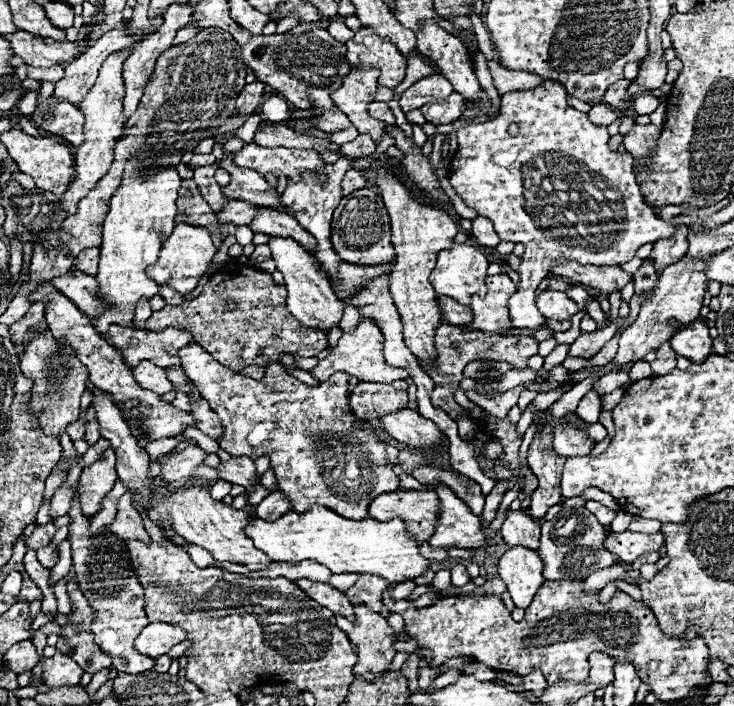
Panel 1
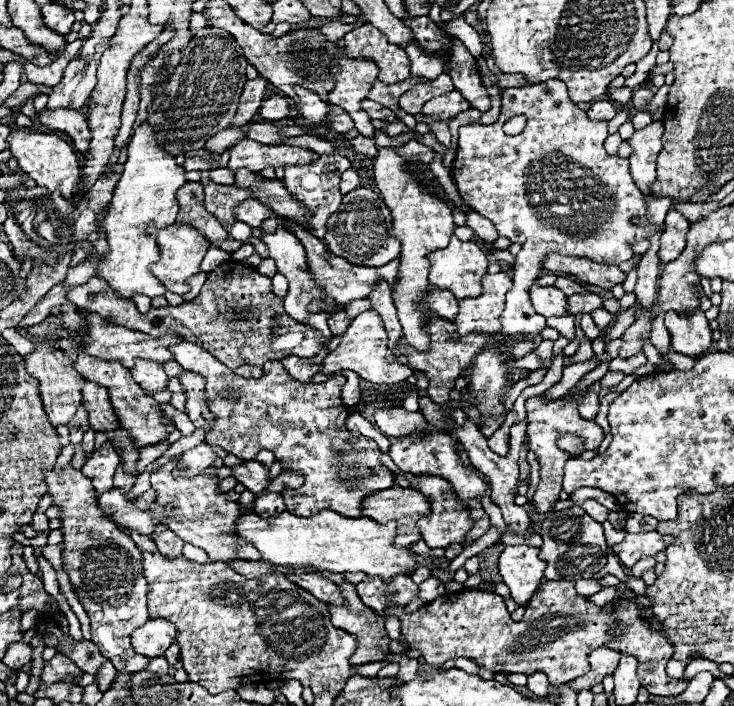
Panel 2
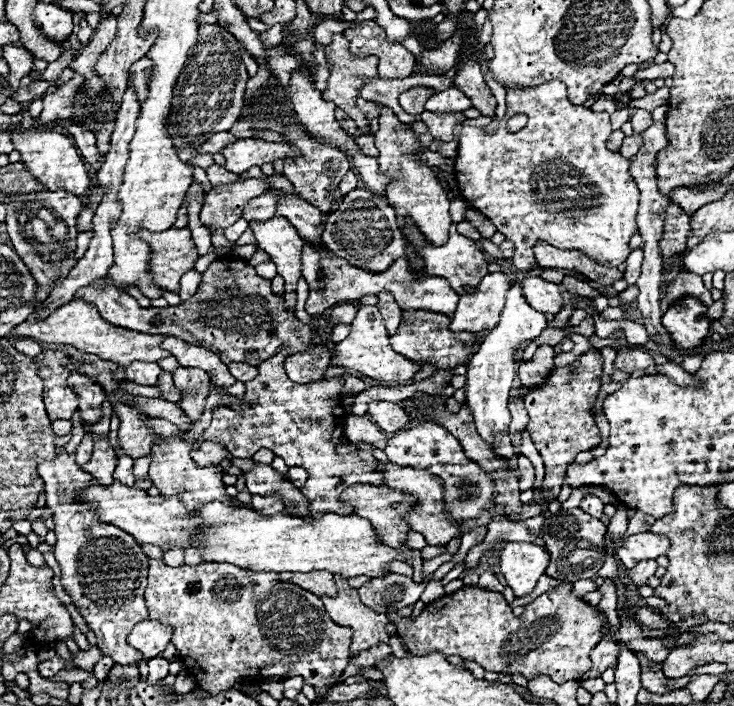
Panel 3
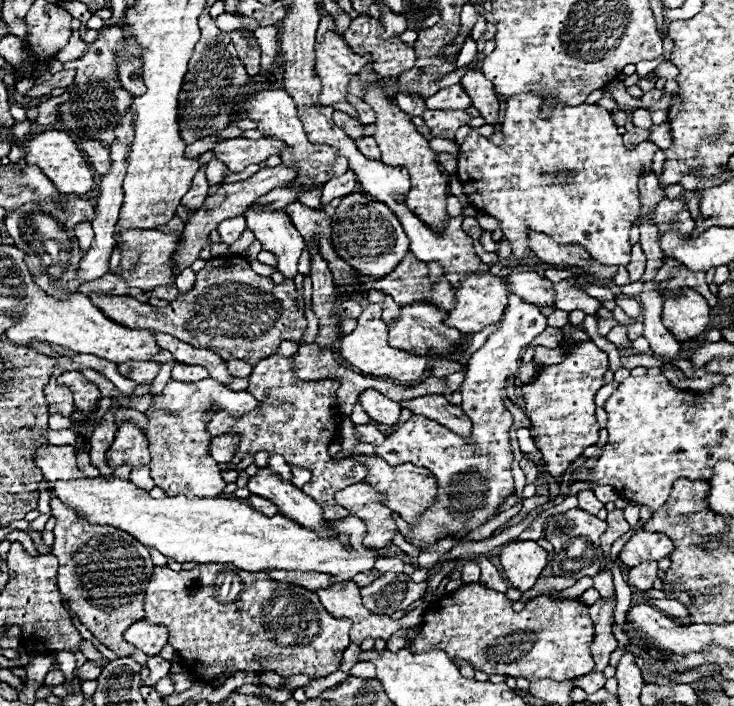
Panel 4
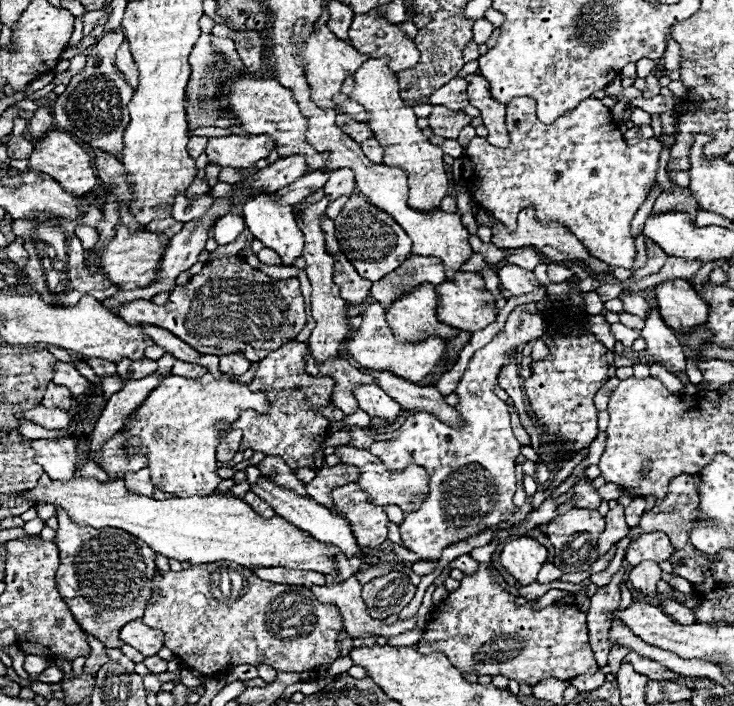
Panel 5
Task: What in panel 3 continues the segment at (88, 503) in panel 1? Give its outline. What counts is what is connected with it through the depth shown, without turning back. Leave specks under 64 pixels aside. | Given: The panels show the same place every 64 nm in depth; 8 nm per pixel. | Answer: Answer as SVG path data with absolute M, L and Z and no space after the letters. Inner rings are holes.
M110 434L94 436L92 458L86 466L82 466L82 470L90 472L94 476L94 480L98 480L98 484L110 484L114 480L112 472L114 472L116 464L118 464L118 458L116 458L116 452L112 448Z

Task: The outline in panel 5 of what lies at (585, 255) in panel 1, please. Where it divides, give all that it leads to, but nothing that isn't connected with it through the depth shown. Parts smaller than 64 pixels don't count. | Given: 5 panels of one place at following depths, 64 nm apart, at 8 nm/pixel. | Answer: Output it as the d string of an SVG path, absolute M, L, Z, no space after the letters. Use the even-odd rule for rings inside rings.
M592 97L582 100L576 110L560 116L552 124L542 124L538 120L534 98L514 98L506 106L506 126L510 132L508 148L492 146L485 137L475 136L462 156L464 184L474 196L476 204L494 212L494 216L508 230L516 228L518 212L534 204L538 220L558 220L564 224L594 258L606 262L612 268L632 268L636 250L630 222L646 200L648 190L656 182L662 144L656 138L648 138L642 140L640 146L628 146L610 114L610 108ZM514 308L502 328L502 334L494 336L486 348L480 348L474 352L474 356L468 362L468 368L464 370L454 394L458 396L458 404L454 406L456 412L462 416L462 426L452 428L438 420L434 414L418 412L412 418L406 418L406 422L400 428L400 436L394 438L390 444L376 446L380 450L370 450L378 454L378 458L384 462L384 466L390 472L404 470L410 464L418 464L426 468L428 472L428 494L420 502L420 506L412 512L404 512L404 520L400 524L400 536L406 548L416 552L420 558L436 562L442 556L442 550L450 544L456 544L460 540L466 540L478 532L484 532L488 528L498 528L498 524L508 522L518 512L518 506L514 506L514 464L520 456L520 444L512 434L510 426L510 412L504 400L494 396L492 386L498 382L498 370L508 362L508 352L518 350L520 344L526 344L532 338L540 338L544 334L544 316L542 314L528 314L520 308Z

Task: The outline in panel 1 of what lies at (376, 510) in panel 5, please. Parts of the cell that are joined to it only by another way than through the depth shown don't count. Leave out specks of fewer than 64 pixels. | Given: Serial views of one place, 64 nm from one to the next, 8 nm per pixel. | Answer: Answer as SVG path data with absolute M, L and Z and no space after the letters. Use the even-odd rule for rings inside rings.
M394 490L380 494L370 502L370 518L390 520L402 518L406 532L416 542L424 542L434 532L434 522L438 516L436 492L426 490Z

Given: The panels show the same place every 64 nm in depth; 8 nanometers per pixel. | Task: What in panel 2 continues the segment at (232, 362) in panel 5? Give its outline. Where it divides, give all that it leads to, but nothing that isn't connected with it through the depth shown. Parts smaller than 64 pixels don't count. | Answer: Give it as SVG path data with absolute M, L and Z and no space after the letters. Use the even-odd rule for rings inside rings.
M248 364L238 366L238 368L234 368L232 372L234 372L236 376L242 376L242 378L260 378L260 376L262 376L262 368L260 368L260 366L248 366Z

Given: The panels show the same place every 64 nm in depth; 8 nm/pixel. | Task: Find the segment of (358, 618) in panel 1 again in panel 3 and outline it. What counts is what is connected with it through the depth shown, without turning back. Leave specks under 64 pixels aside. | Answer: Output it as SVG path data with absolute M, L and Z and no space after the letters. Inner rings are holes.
M336 580L338 594L334 598L326 596L322 598L326 612L336 624L350 626L352 628L352 654L358 654L360 650L372 648L378 642L390 640L390 634L386 632L386 626L390 624L386 614L376 614L370 608L366 608L360 602L358 590L348 586L346 580Z

